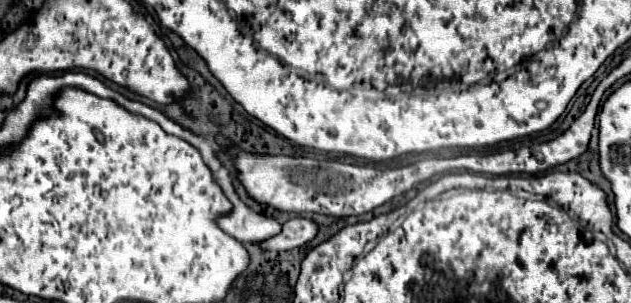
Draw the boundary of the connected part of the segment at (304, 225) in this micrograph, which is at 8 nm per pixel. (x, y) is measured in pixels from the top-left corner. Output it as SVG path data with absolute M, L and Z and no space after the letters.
M293 218L283 224L281 234L265 240L265 244L261 244L261 246L267 250L275 250L275 252L293 250L293 248L299 248L299 246L311 242L317 236L317 230L319 230L319 226L313 220Z

